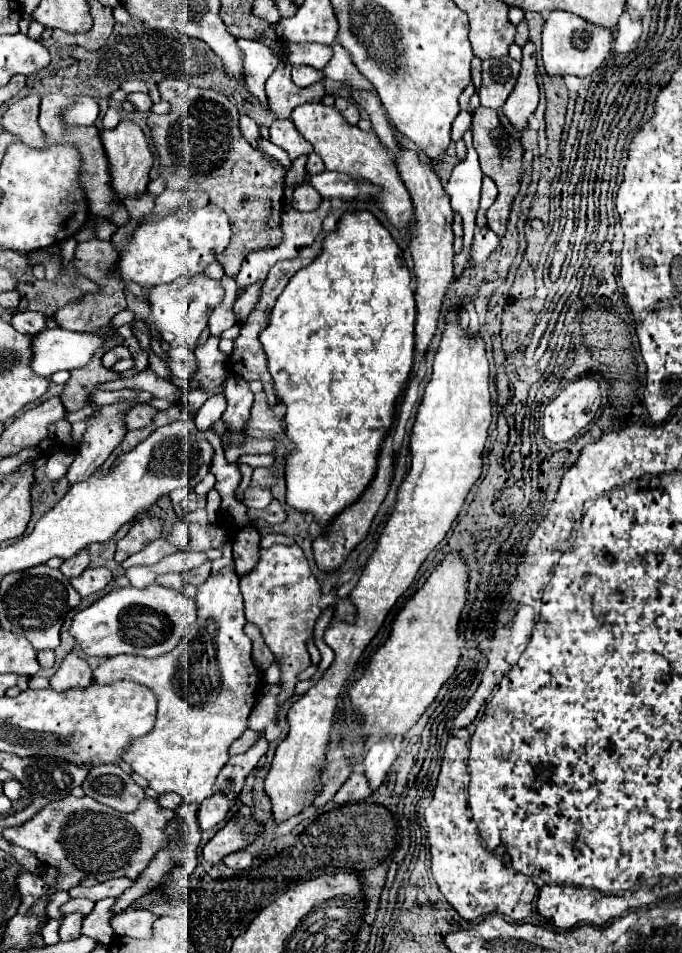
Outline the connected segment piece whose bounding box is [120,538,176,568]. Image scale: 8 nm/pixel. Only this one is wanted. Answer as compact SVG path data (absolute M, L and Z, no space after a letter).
M158 538L158 540L148 542L140 552L128 556L120 566L130 568L130 566L136 566L136 564L156 564L158 560L162 560L164 556L168 556L172 552L176 552L176 548L170 546L166 538Z

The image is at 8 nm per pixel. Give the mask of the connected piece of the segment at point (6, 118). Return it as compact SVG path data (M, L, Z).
M28 94L26 98L10 104L6 114L2 116L2 126L6 132L22 136L22 140L34 148L34 150L44 150L44 134L38 126L38 110L40 110L40 96L38 94Z

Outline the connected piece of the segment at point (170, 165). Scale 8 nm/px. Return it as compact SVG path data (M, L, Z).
M168 78L158 82L162 100L172 104L170 114L148 116L148 128L154 146L160 156L158 174L164 178L170 190L202 190L208 194L210 204L222 208L232 226L232 240L224 254L218 254L218 262L224 274L236 278L240 264L252 250L264 250L280 246L282 242L282 190L284 190L284 166L252 148L240 128L238 110L220 92L192 88L180 78Z

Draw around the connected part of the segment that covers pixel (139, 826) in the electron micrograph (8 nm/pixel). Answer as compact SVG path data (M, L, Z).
M66 796L64 800L46 804L34 818L30 818L22 826L4 828L2 836L10 844L30 850L44 866L52 866L58 870L56 884L52 884L48 888L48 894L32 904L32 914L36 914L42 924L46 924L48 898L58 890L70 890L78 886L84 878L94 878L98 882L110 880L108 876L138 878L138 874L148 866L152 856L166 842L164 826L168 824L168 820L172 820L172 814L172 810L160 808L154 798L144 798L136 812L122 814L88 796Z

